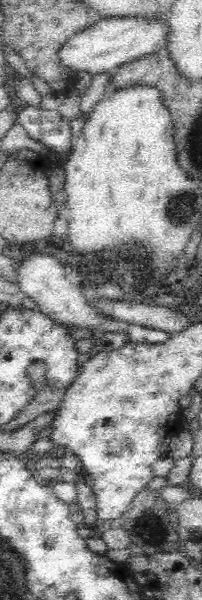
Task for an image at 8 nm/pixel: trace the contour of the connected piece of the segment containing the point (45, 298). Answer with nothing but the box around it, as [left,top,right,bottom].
[17,253,174,344]

